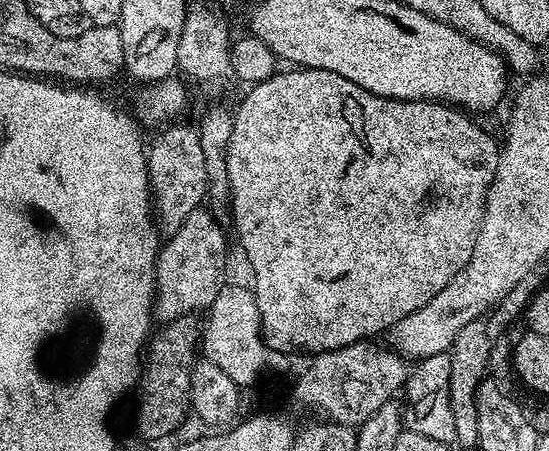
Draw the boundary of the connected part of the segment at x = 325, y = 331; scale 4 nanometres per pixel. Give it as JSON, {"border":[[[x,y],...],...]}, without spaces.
{"border":[[[301,68],[300,70],[289,71],[293,72],[281,70],[274,74],[271,79],[264,80],[262,84],[252,85],[246,91],[249,93],[242,98],[241,105],[236,106],[233,113],[233,129],[231,130],[229,148],[225,154],[227,174],[229,175],[229,194],[231,197],[231,224],[233,228],[237,227],[236,239],[241,244],[243,250],[246,251],[247,258],[251,260],[252,269],[255,270],[256,283],[252,292],[257,300],[258,314],[261,317],[261,327],[264,335],[277,346],[288,346],[287,344],[290,344],[291,347],[289,348],[293,350],[297,350],[295,348],[313,348],[312,350],[329,352],[333,348],[342,348],[348,344],[360,344],[366,338],[377,338],[373,336],[379,335],[380,332],[381,335],[388,333],[395,322],[407,318],[407,314],[411,314],[419,306],[431,302],[431,298],[435,298],[435,294],[439,294],[439,290],[443,290],[443,286],[447,286],[447,282],[451,282],[451,278],[455,278],[455,274],[463,271],[475,250],[475,242],[481,229],[481,220],[485,216],[485,198],[489,195],[489,187],[494,182],[489,177],[489,144],[491,142],[491,172],[497,172],[499,144],[490,133],[485,133],[479,125],[472,124],[468,120],[470,117],[464,111],[458,110],[456,107],[444,102],[434,102],[431,100],[387,100],[384,96],[373,96],[367,90],[355,86],[355,82],[351,82],[334,72],[319,70],[318,68]]]}

